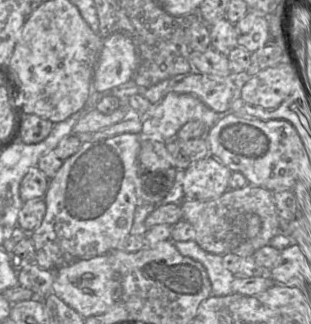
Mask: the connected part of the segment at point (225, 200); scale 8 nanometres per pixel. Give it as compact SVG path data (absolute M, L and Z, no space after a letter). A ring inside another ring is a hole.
M253 185L236 190L228 190L220 197L209 201L181 200L183 220L195 230L194 240L204 251L214 255L236 254L242 258L252 256L258 249L269 245L271 239L280 232L280 222L274 202L273 192Z

